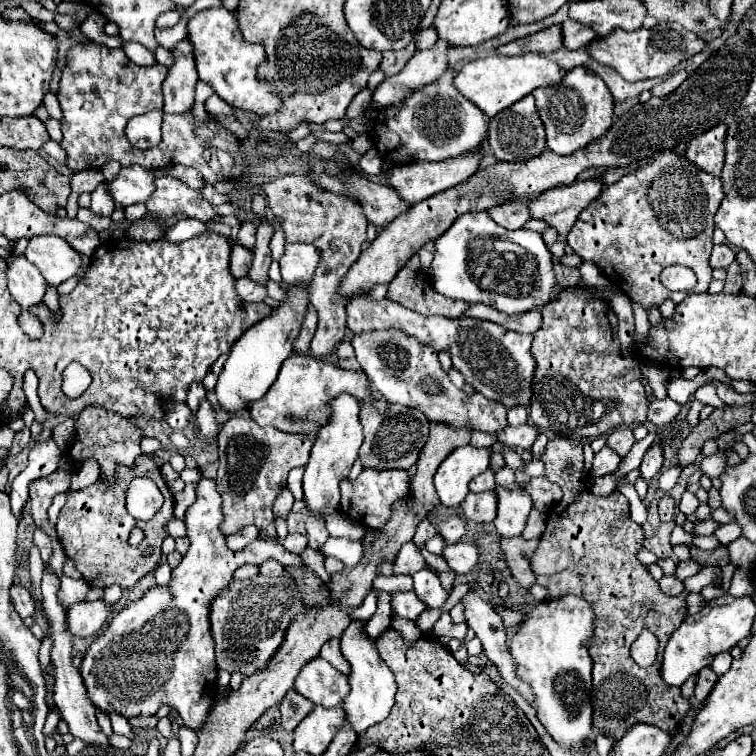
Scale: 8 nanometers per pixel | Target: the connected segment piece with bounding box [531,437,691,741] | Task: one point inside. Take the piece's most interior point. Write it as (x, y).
(590, 546)

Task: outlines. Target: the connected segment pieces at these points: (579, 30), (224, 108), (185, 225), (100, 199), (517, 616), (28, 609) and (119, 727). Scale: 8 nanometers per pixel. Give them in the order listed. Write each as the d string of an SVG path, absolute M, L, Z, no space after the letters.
M573 19L563 21L561 27L563 27L563 45L565 45L565 49L585 47L589 41L593 41L597 37L595 31L591 31L591 27L587 27L579 21L573 21Z
M215 93L205 101L205 109L215 115L215 113L223 113L223 115L231 115L233 113L233 107L227 105L223 99L219 99Z
M185 219L185 221L179 221L175 227L171 227L171 229L165 233L165 237L167 237L171 243L181 243L181 241L185 241L185 239L191 239L191 237L203 233L205 229L207 229L207 227L205 227L201 221L197 221L197 219Z
M101 183L93 193L91 193L91 207L93 215L97 217L111 217L113 209L115 209L115 203L111 199L111 195L107 193L107 185Z
M494 605L495 611L501 615L505 627L520 624L524 621L524 615L517 611L512 611L507 608L502 608L501 605Z
M13 585L11 587L11 601L13 601L17 613L23 619L31 617L35 613L35 599L31 597L31 593L23 585Z
M109 711L109 717L111 717L111 723L113 723L113 731L115 733L125 735L125 737L133 737L133 727L129 725L129 721L125 717L121 717L115 711Z

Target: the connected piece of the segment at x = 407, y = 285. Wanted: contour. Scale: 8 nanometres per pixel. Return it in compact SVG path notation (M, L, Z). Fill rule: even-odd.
M413 255L407 265L397 273L397 277L389 283L387 299L401 303L403 307L413 309L425 317L443 315L459 319L469 309L469 303L447 299L431 287L429 275L419 265L419 255Z

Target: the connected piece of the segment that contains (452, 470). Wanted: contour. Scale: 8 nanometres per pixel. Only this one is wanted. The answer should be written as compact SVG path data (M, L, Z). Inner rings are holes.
M457 447L437 469L435 489L441 505L457 507L469 493L469 481L489 469L491 449Z

